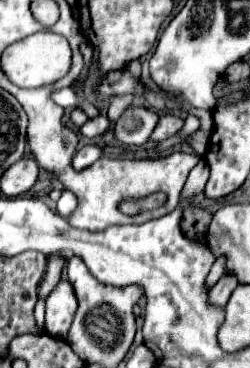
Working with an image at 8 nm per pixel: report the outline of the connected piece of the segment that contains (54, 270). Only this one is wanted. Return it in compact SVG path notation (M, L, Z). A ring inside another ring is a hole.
M52 254L52 256L46 256L46 258L48 258L46 276L44 276L44 280L40 282L40 288L38 288L38 298L42 298L42 300L46 300L50 290L60 282L62 268L66 264L66 258L62 254Z

